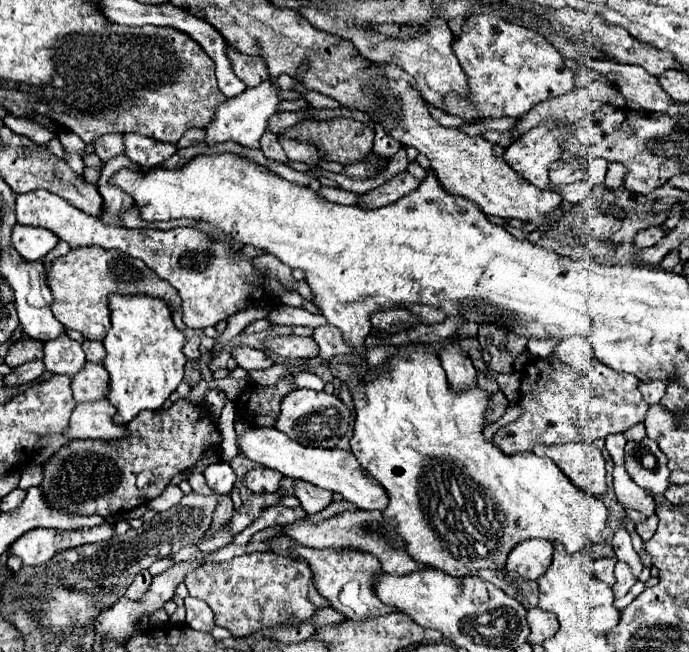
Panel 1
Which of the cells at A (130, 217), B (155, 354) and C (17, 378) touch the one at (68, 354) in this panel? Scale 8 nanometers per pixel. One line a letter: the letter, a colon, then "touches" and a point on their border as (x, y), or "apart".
A: apart
B: apart
C: touches (44, 364)

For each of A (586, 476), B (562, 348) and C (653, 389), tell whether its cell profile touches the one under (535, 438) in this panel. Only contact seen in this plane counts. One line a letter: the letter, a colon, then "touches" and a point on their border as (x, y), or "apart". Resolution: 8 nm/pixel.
A: touches (562, 443)
B: touches (572, 367)
C: touches (641, 394)

